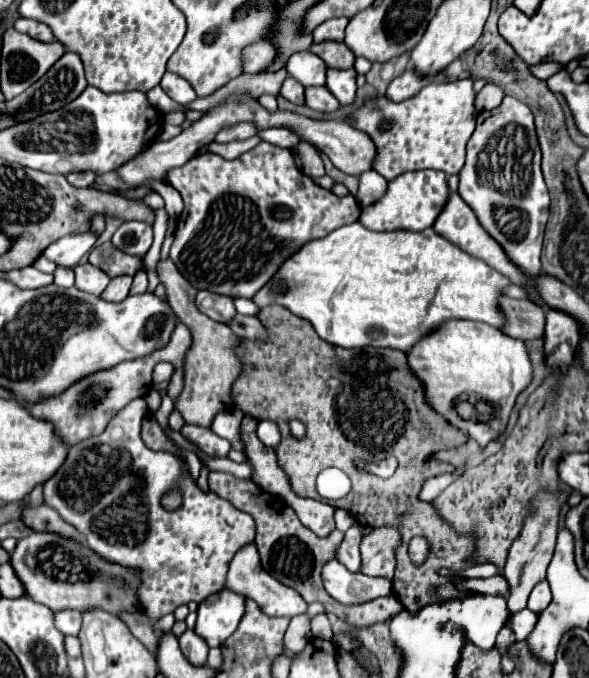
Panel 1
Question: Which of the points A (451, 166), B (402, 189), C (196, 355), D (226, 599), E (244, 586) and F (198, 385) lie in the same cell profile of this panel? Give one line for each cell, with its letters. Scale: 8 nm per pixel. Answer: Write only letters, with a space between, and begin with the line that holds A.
A
B
C F
D
E

